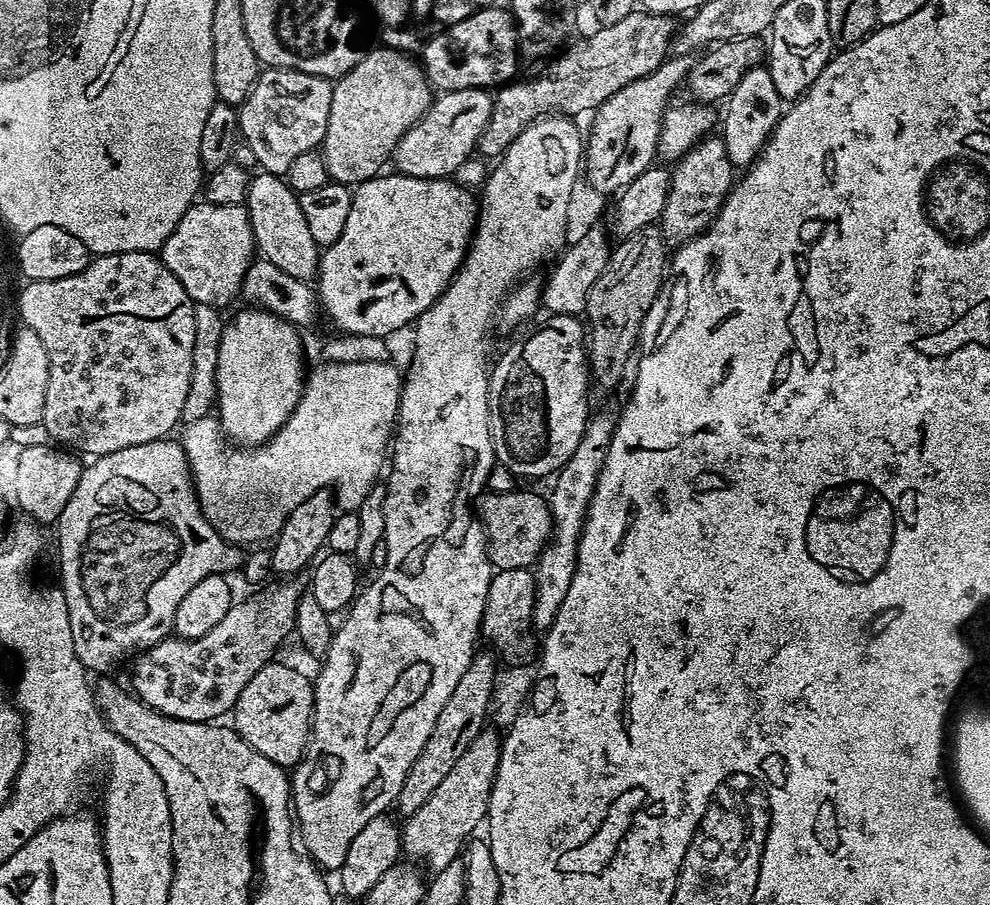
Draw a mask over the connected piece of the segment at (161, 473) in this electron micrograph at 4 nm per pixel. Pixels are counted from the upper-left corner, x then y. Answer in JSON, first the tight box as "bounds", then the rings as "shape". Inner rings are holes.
{"bounds":[58,439,237,674],"shape":[[[175,439],[126,446],[126,450],[95,457],[89,464],[83,469],[81,480],[58,521],[58,584],[64,589],[77,658],[89,673],[108,674],[123,656],[135,657],[138,650],[165,639],[173,631],[178,602],[182,602],[202,578],[227,573],[227,568],[236,560],[237,549],[223,540],[204,517],[184,448]],[[156,484],[186,484],[180,492],[180,504],[160,504]]]}

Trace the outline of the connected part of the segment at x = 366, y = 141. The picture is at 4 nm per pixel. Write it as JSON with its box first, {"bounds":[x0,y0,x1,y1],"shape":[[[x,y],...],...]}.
{"bounds":[322,46,434,186],"shape":[[[379,46],[371,52],[371,50],[365,51],[361,55],[360,61],[350,69],[350,71],[342,77],[339,77],[332,85],[332,97],[330,98],[330,122],[326,122],[326,134],[324,135],[324,143],[322,145],[322,155],[324,157],[324,165],[328,171],[329,177],[337,184],[346,184],[349,186],[355,186],[366,182],[370,178],[381,175],[384,163],[393,159],[396,144],[402,138],[402,134],[406,134],[406,130],[410,130],[415,124],[423,118],[426,114],[426,110],[431,106],[434,99],[433,89],[430,87],[428,80],[424,76],[423,67],[415,59],[412,60],[407,51],[398,48],[389,48],[387,46]]]}

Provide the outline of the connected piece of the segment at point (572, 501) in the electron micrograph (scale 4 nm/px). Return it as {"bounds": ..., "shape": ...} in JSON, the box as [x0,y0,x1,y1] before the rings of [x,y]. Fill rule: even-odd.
{"bounds":[530,412,617,630],"shape":[[[608,412],[589,419],[582,434],[582,442],[578,442],[578,450],[574,450],[574,454],[570,454],[568,461],[555,473],[556,485],[553,486],[552,493],[547,493],[548,506],[552,509],[552,539],[540,551],[540,558],[534,565],[536,601],[532,604],[532,612],[530,611],[531,623],[536,623],[540,630],[546,630],[552,625],[566,598],[566,590],[570,590],[570,582],[576,569],[580,535],[584,533],[584,518],[588,515],[592,491],[596,489],[596,480],[600,477],[600,467],[604,465],[616,429],[616,421],[617,417]]]}

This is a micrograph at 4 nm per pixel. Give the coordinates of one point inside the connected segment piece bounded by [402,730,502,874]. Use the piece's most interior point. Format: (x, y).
(436, 834)

